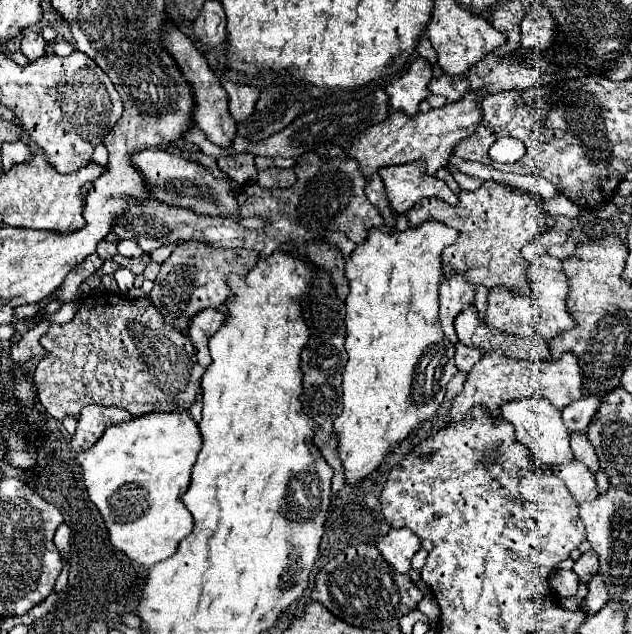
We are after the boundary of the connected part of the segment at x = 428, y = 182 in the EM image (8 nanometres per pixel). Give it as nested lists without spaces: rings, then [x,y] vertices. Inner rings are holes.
[[[423,160],[399,166],[385,166],[379,170],[379,176],[383,180],[389,204],[397,214],[405,214],[405,210],[427,196],[443,198],[453,206],[459,202],[459,198],[443,180],[427,174],[427,164]]]

